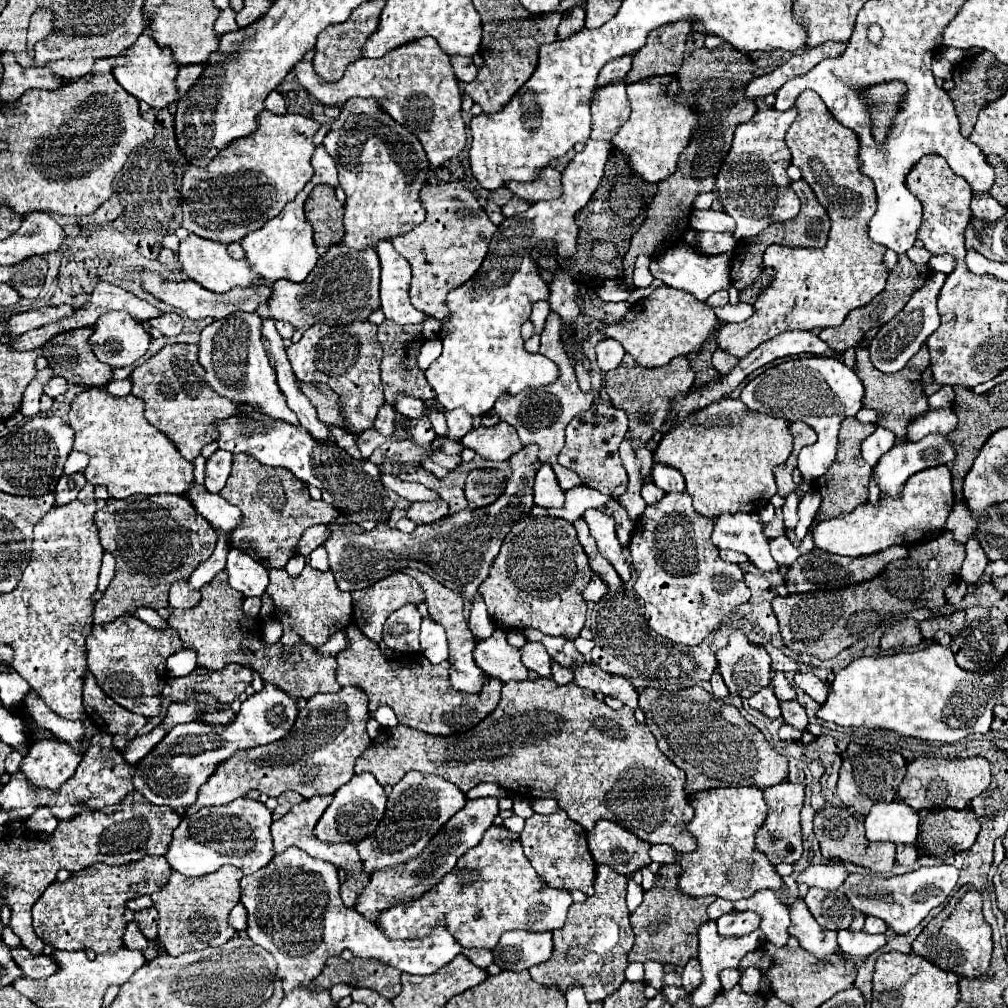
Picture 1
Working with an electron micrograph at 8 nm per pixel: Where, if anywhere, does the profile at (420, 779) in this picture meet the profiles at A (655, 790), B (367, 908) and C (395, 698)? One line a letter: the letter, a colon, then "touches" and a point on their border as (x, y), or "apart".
A: touches (435, 775)
B: touches (424, 847)
C: apart

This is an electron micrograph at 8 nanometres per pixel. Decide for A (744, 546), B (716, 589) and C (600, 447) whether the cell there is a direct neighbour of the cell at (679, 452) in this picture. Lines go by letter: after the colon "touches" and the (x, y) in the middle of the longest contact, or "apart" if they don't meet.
A: touches (729, 513)
B: touches (693, 506)
C: apart

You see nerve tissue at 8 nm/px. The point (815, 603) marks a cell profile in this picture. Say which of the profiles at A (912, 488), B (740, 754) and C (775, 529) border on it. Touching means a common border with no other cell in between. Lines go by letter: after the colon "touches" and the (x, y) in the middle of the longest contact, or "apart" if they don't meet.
A: touches (919, 543)
B: apart
C: apart

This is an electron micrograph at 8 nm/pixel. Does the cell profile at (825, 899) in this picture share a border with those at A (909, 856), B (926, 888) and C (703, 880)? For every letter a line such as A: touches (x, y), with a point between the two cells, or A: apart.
A: apart
B: touches (847, 899)
C: apart

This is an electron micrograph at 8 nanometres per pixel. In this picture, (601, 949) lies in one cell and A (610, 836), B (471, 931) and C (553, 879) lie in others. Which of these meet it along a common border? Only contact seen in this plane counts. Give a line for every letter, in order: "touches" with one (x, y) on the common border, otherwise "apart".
A: touches (614, 870)
B: touches (565, 918)
C: touches (593, 882)

